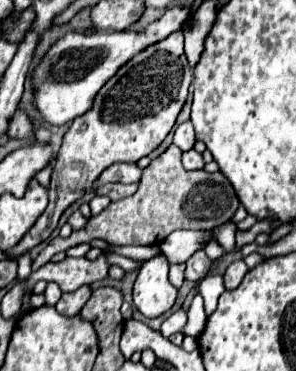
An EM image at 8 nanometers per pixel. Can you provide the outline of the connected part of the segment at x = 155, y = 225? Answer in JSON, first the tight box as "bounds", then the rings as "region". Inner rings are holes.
{"bounds":[32,144,238,270],"region":[[[172,144],[144,170],[140,186],[134,196],[110,202],[106,210],[102,210],[98,216],[92,216],[84,228],[74,230],[68,238],[54,238],[46,246],[46,250],[42,250],[38,258],[32,262],[32,270],[38,270],[46,262],[50,262],[54,254],[66,252],[70,246],[92,242],[98,238],[114,246],[152,246],[162,244],[162,240],[174,230],[210,230],[218,224],[228,222],[234,216],[238,204],[238,196],[222,172],[208,174],[206,170],[184,170],[180,162],[180,150]]]}

